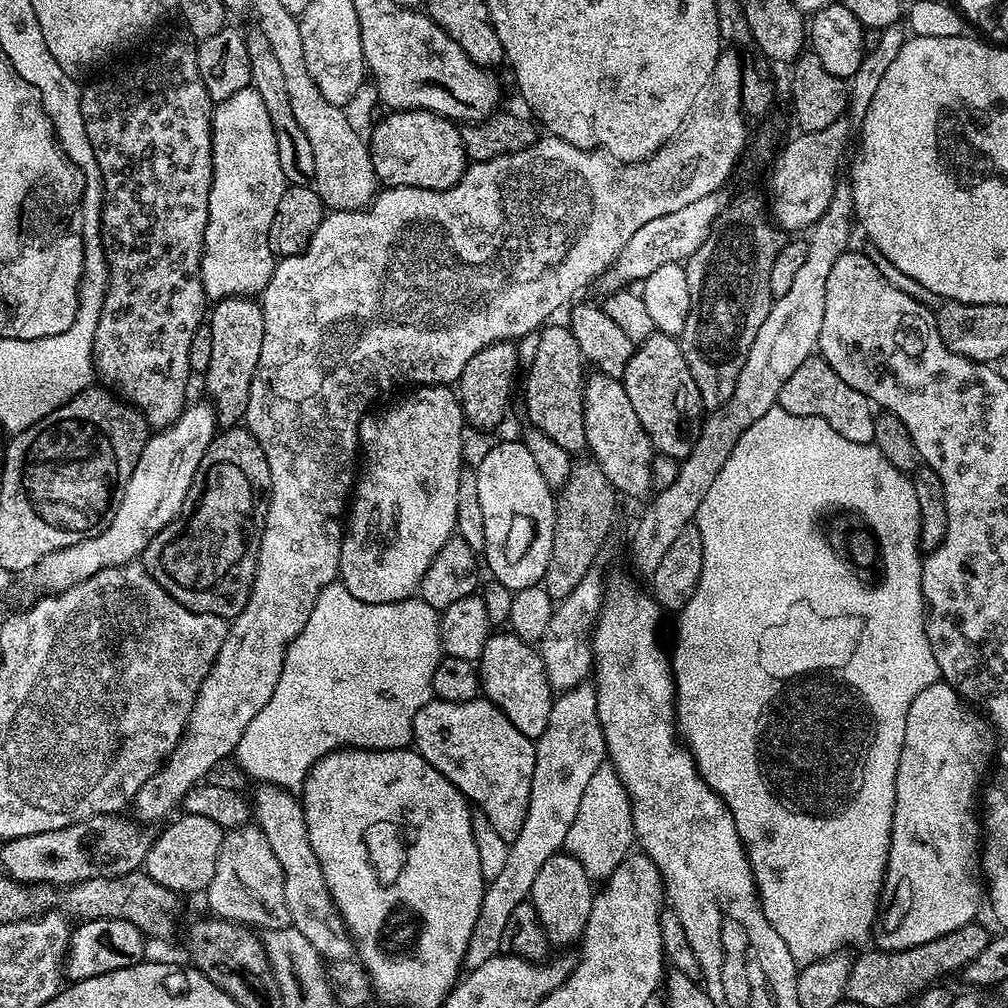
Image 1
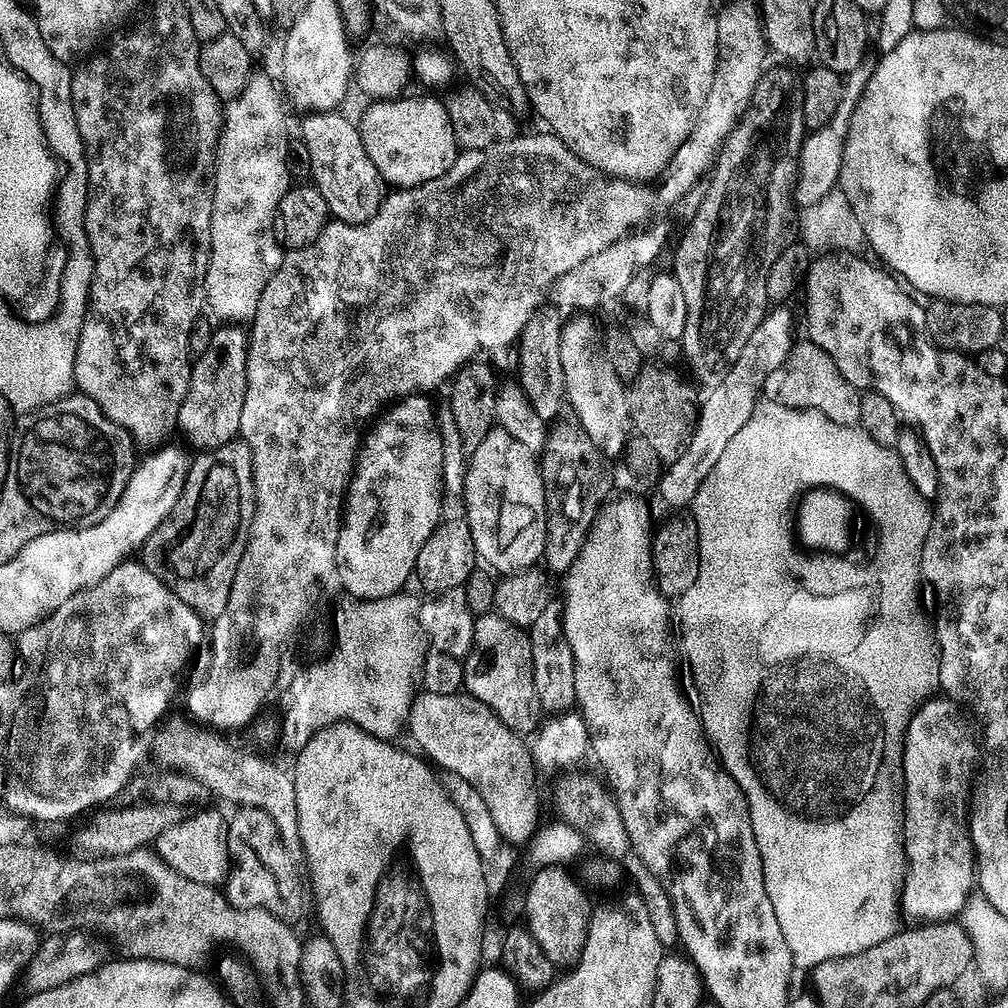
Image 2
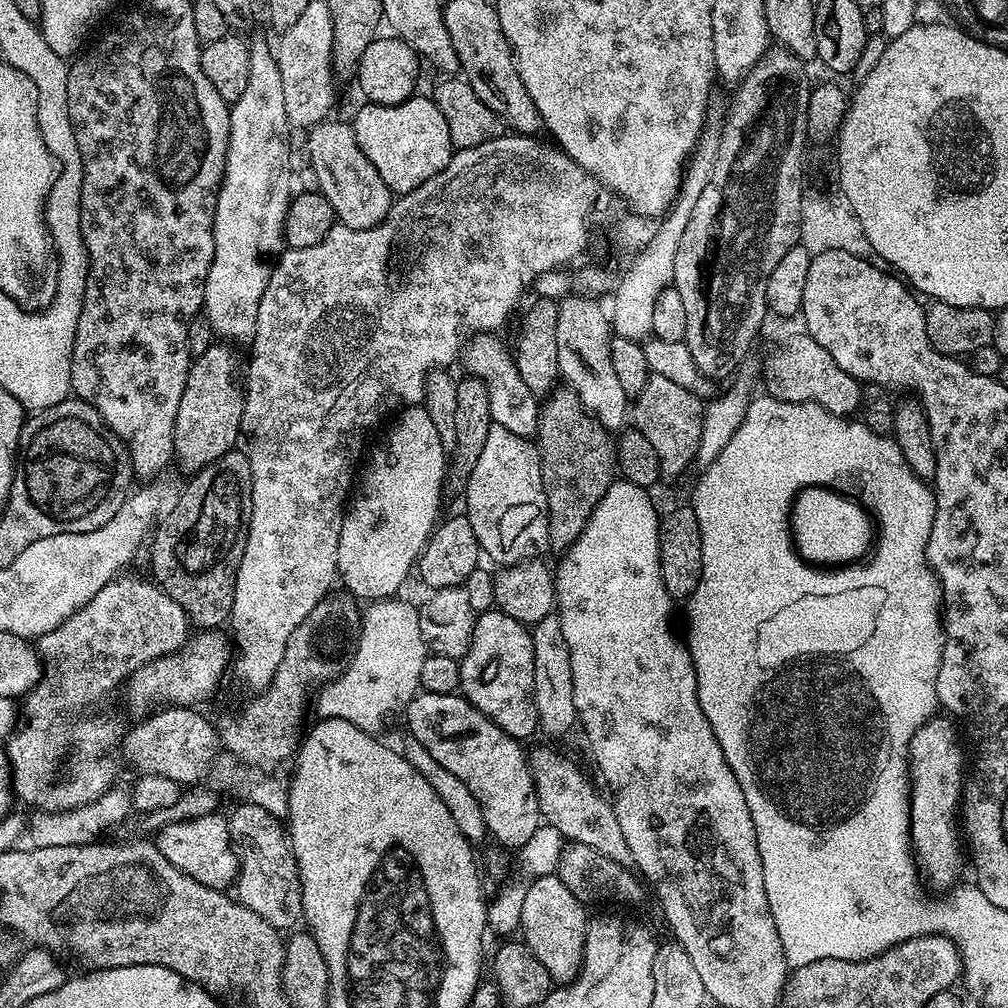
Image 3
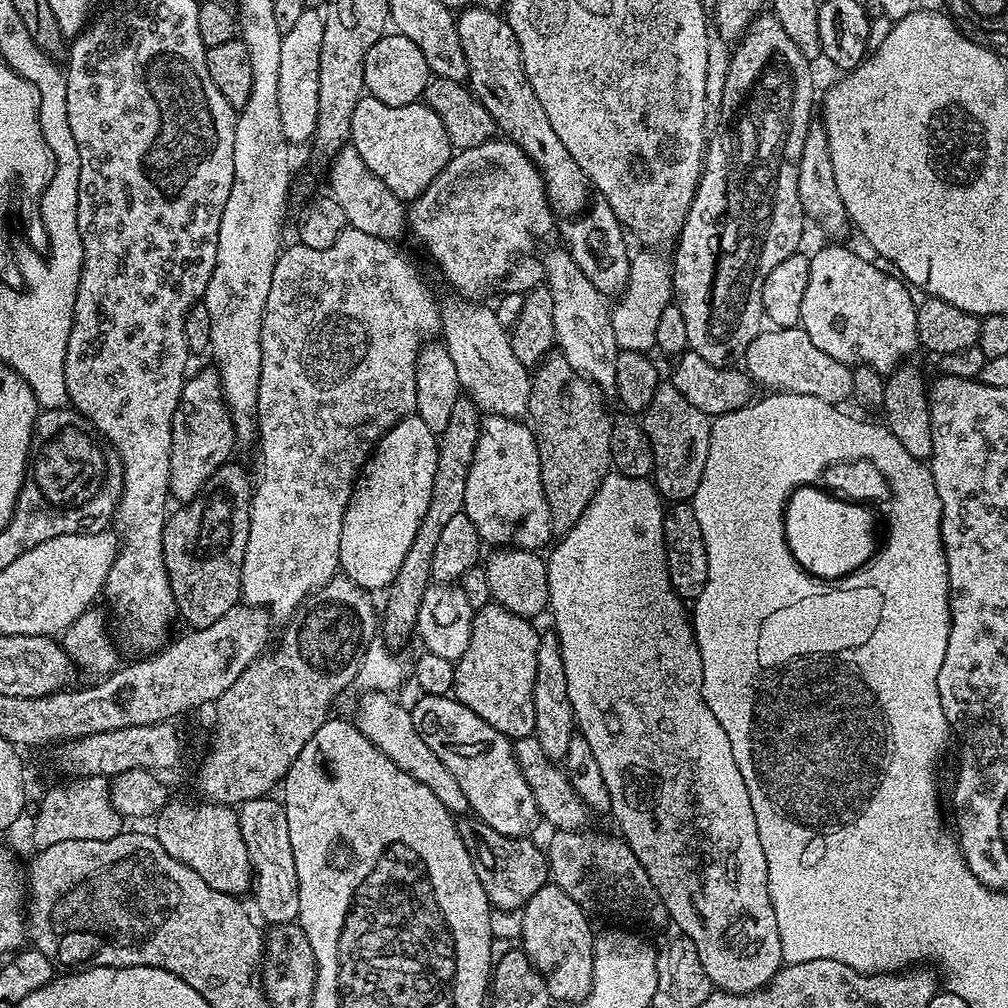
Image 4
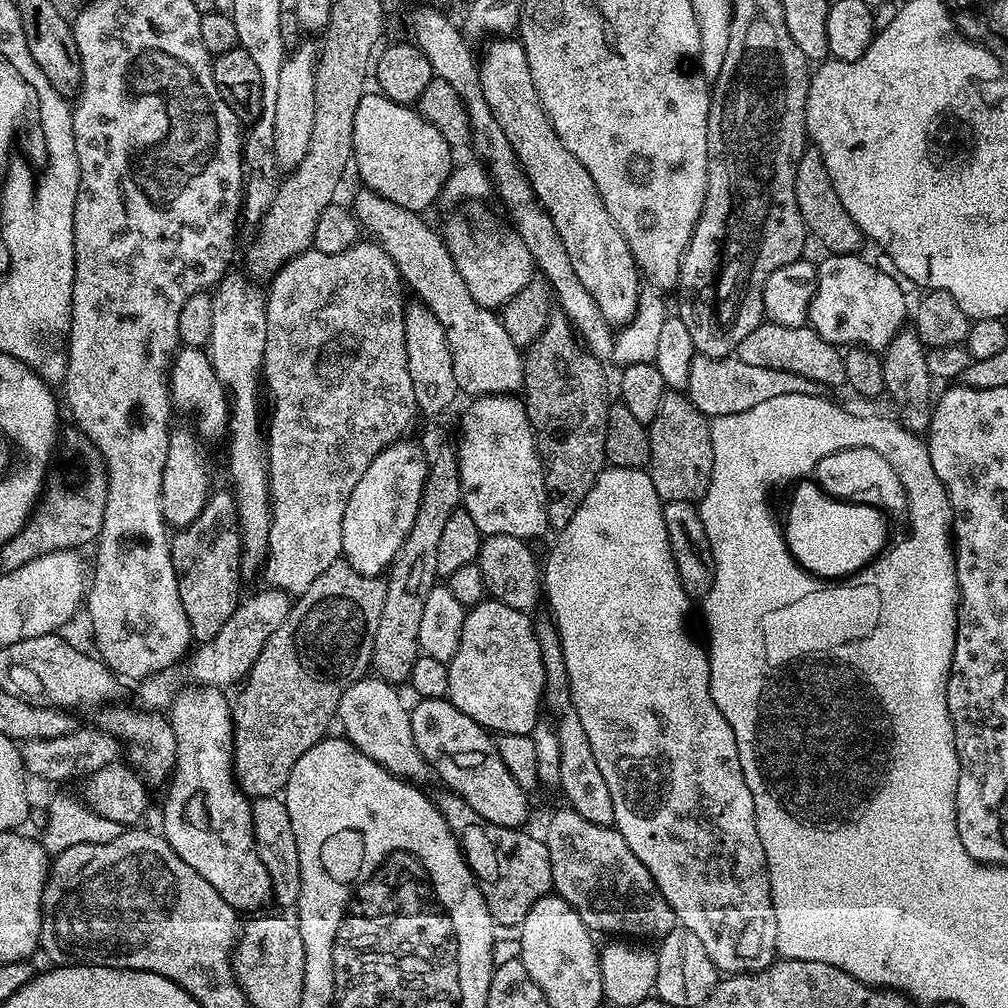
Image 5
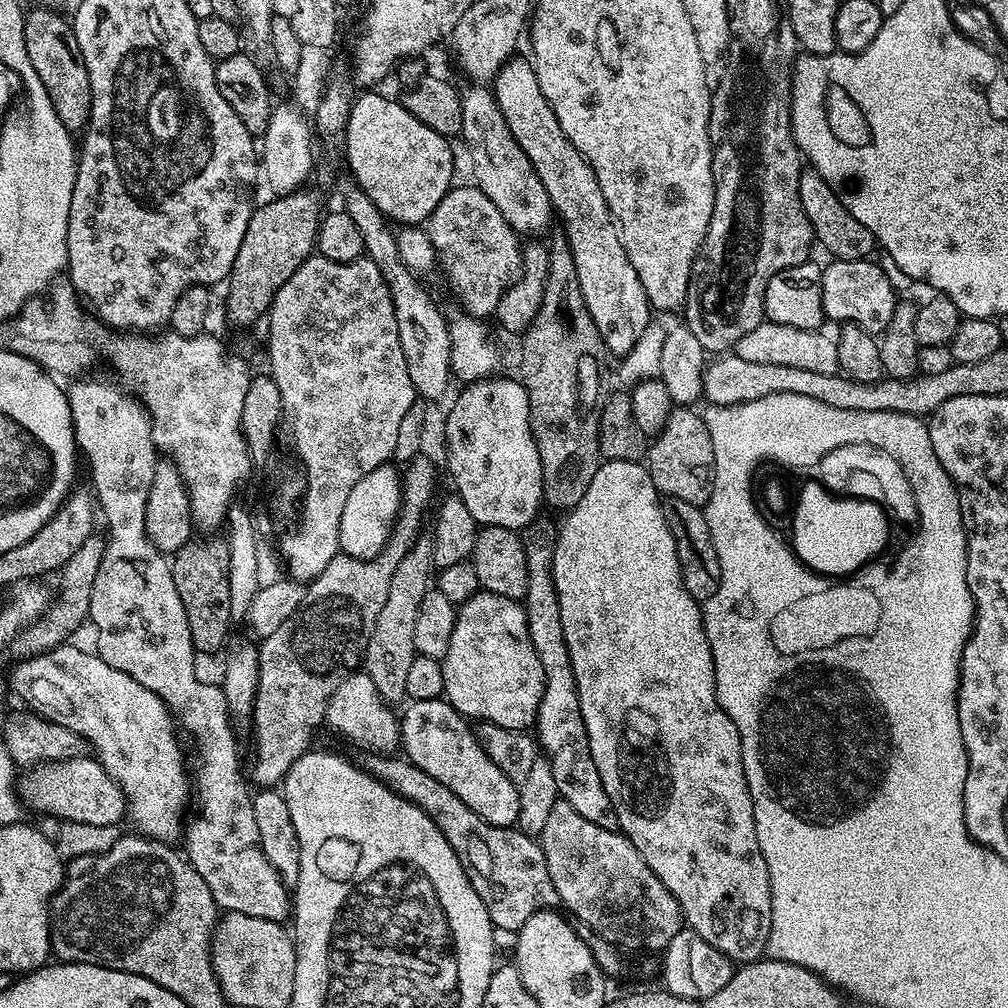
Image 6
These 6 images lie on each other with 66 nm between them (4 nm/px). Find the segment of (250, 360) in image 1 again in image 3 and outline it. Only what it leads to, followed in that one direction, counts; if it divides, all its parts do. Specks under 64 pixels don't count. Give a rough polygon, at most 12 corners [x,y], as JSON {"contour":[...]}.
{"contour":[[231,343],[189,363],[174,460],[188,474],[237,447],[244,393]]}

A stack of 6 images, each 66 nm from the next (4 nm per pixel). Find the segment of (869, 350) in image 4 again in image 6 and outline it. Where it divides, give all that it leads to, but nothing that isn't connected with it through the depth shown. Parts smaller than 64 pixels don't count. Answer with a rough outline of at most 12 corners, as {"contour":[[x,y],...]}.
{"contour":[[871,259],[822,268],[829,321],[883,332],[898,303]]}

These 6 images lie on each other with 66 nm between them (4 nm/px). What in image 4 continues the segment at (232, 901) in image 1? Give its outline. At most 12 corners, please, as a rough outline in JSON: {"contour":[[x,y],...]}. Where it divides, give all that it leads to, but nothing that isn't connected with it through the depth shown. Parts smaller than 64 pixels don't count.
{"contour":[[283,803],[239,805],[254,873],[255,911],[268,926],[300,915]]}

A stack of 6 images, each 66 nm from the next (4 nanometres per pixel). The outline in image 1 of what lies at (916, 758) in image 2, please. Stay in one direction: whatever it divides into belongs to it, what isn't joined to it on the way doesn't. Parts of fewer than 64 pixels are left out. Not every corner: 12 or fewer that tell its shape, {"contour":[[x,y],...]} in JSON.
{"contour":[[948,684],[906,714],[874,925],[973,923],[998,736]]}

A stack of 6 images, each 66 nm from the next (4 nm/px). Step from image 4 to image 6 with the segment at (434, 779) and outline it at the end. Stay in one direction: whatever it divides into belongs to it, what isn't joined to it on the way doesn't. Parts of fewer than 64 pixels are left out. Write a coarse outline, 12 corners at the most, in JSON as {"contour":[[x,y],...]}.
{"contour":[[365,671],[334,690],[327,727],[372,754],[401,747],[393,705]]}

